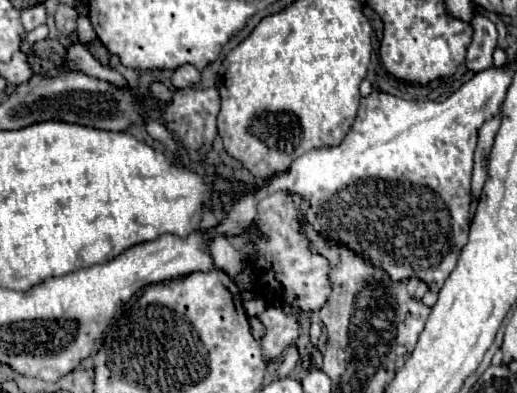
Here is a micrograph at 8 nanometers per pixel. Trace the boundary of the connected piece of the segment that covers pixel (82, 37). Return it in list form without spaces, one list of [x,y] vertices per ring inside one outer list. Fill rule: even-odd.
[[[79,16],[79,22],[77,22],[77,40],[79,40],[83,46],[87,46],[87,44],[93,42],[95,38],[97,38],[97,34],[95,34],[89,18],[87,18],[87,16]]]

